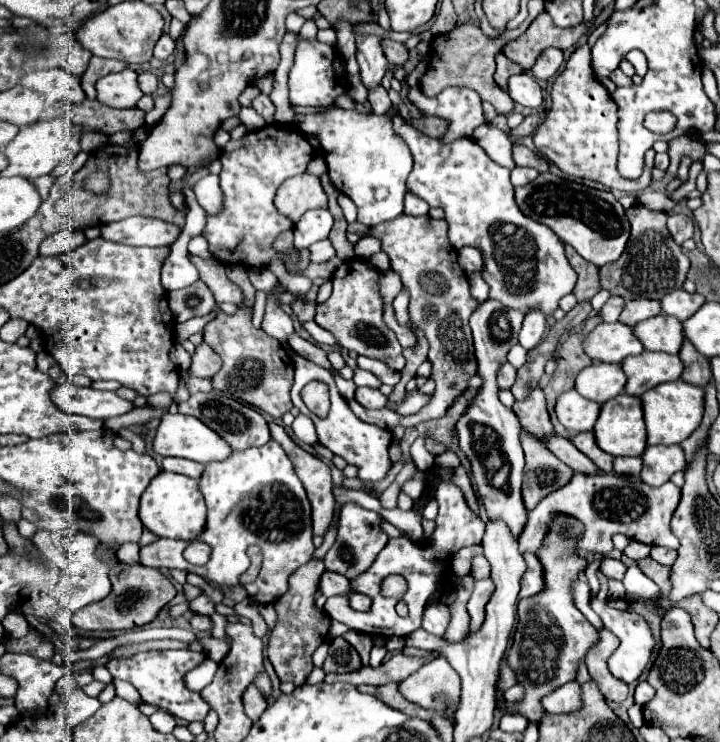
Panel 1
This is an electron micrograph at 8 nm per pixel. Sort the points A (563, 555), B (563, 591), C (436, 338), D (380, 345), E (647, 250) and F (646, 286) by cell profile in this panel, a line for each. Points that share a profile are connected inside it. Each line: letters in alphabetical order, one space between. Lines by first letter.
A B
C
D
E F

